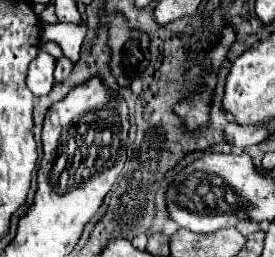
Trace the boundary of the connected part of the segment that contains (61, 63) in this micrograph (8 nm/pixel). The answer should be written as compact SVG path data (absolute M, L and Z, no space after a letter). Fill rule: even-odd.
M60 56L56 58L56 68L54 68L54 80L56 82L62 82L70 72L72 72L72 62L66 58L66 56Z

